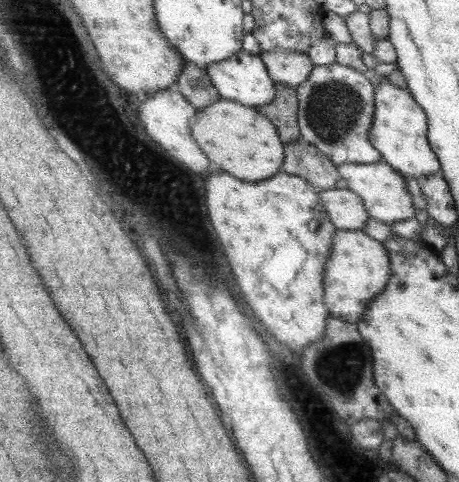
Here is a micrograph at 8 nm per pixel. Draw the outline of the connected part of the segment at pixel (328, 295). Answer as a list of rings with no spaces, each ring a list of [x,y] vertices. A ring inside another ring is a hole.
[[[337,229],[332,254],[324,274],[325,302],[331,316],[358,324],[372,298],[380,295],[392,278],[391,264],[385,244],[362,230]]]

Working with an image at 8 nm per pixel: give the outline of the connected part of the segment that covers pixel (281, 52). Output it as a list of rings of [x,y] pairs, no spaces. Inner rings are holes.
[[[275,49],[260,52],[261,58],[268,65],[269,74],[276,83],[283,83],[297,88],[311,77],[312,58],[307,53],[291,49]]]

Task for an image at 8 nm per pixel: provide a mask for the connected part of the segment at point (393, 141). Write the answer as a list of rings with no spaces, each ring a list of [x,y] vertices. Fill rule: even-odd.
[[[382,79],[376,89],[377,110],[372,124],[371,141],[383,154],[383,160],[405,176],[427,178],[429,175],[441,173],[443,166],[440,158],[429,142],[428,114],[421,104],[417,103],[411,92],[403,91],[400,86],[395,86],[387,79]]]

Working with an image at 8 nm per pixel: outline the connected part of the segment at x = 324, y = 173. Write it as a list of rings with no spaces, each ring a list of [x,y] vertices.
[[[305,140],[285,146],[282,170],[290,175],[308,179],[318,190],[332,189],[340,178],[339,167],[316,146]]]

